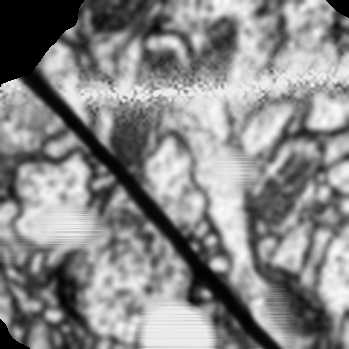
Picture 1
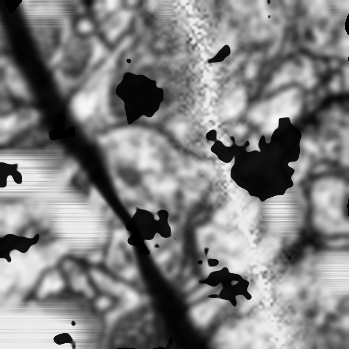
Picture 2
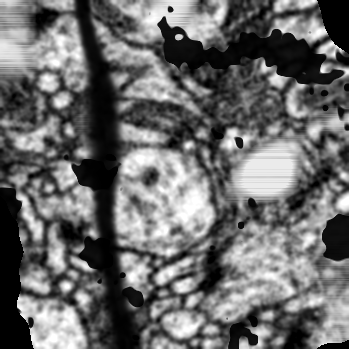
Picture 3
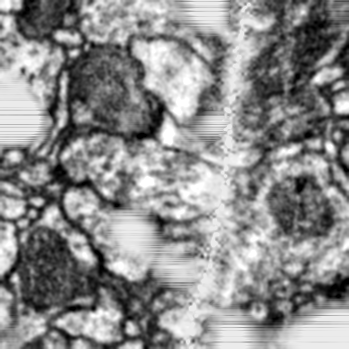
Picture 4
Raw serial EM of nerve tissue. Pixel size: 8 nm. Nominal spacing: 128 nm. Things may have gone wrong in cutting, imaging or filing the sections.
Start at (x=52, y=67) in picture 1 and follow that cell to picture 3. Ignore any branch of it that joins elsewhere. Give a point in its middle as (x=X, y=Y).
(x=181, y=325)

